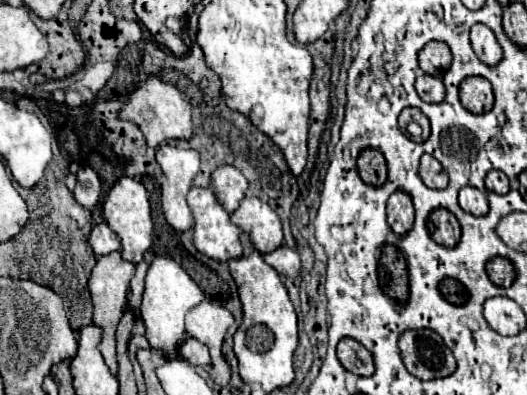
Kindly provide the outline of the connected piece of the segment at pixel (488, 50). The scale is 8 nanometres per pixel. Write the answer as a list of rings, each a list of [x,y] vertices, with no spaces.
[[[476,23],[472,29],[470,29],[470,43],[474,47],[474,53],[478,55],[478,59],[486,65],[496,65],[500,59],[502,59],[502,47],[498,45],[494,33],[482,25],[482,23]]]

